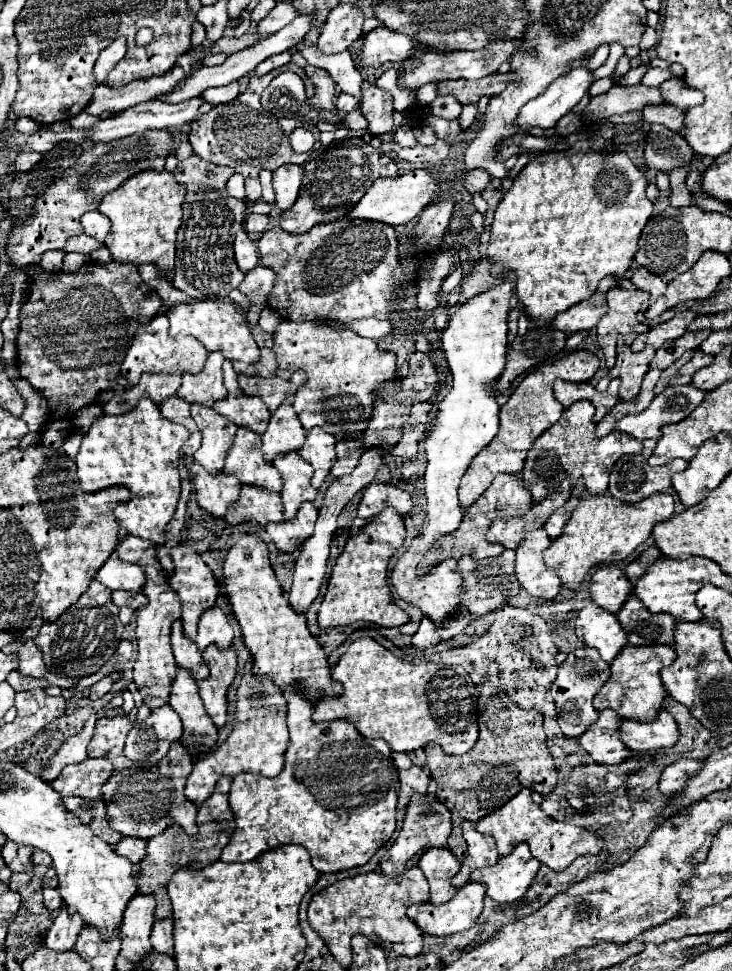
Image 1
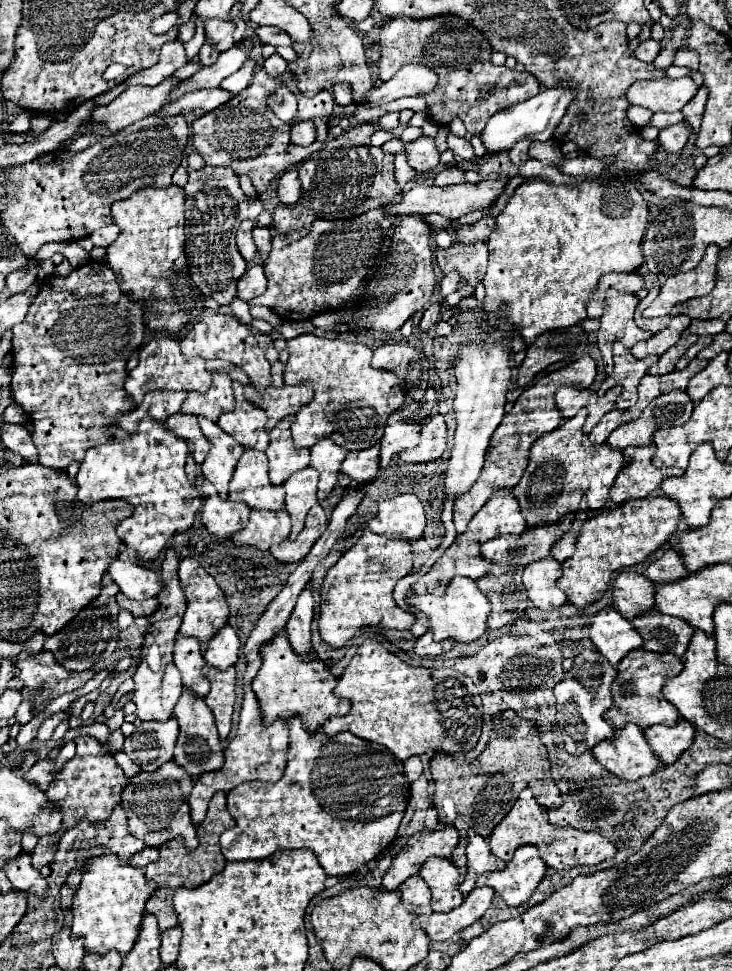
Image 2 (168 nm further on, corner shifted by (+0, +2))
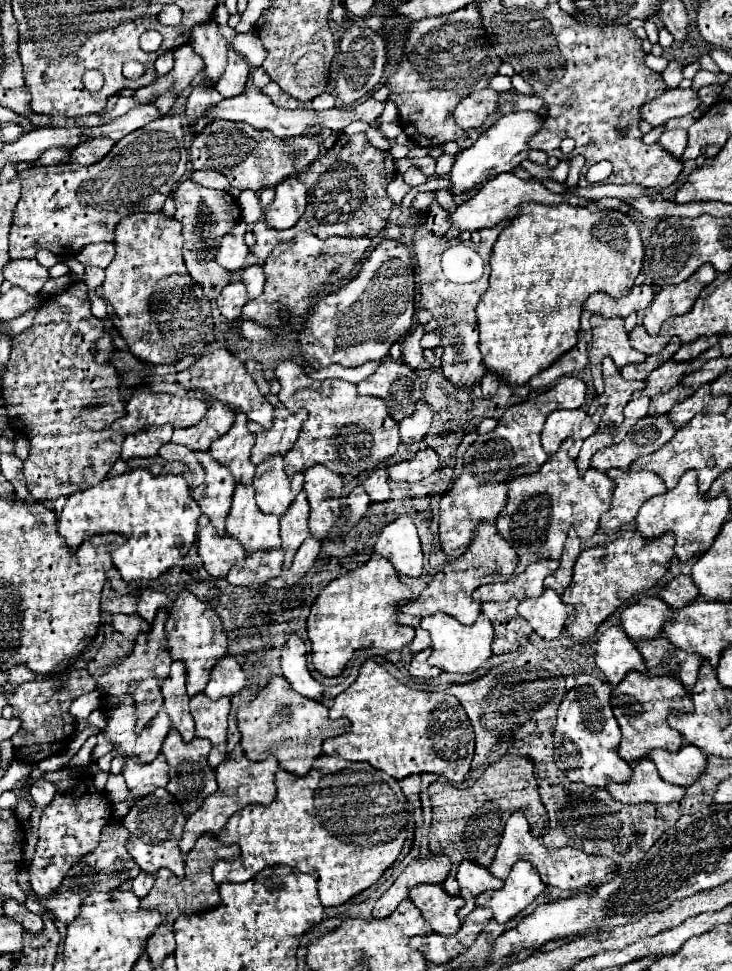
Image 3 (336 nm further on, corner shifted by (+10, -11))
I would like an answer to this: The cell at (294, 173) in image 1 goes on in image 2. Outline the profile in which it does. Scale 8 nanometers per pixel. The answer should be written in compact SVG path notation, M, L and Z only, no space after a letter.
M296 169L286 171L278 181L278 199L286 205L294 205L300 199L300 177Z

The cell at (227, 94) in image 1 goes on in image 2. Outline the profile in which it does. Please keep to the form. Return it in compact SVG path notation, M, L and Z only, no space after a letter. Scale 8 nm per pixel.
M248 57L246 63L234 75L226 77L220 87L226 89L226 91L230 91L230 93L234 93L234 95L238 95L240 91L244 91L248 87L248 83L250 83L250 79L254 75L254 69L256 69L256 61L252 57Z

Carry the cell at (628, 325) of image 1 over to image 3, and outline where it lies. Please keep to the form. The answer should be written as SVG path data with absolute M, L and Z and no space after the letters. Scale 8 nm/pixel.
M592 314L590 322L592 322L590 364L600 364L604 356L610 356L618 368L646 360L646 354L634 350L628 344L628 334L624 330L622 318Z

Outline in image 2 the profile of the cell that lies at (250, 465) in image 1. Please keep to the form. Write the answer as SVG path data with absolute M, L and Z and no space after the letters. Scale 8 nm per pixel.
M246 449L230 481L230 499L246 503L250 509L284 511L284 495L282 487L274 487L268 481L266 453Z

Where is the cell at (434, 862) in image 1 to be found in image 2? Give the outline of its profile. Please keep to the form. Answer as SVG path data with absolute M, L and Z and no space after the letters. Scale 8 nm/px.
M430 857L420 869L420 877L432 891L434 911L448 913L464 901L462 893L458 891L458 885L464 883L464 871L460 871L450 859Z

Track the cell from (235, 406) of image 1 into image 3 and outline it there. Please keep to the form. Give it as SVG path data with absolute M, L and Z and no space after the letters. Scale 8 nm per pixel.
M236 412L236 422L232 428L218 440L212 442L210 454L222 462L222 466L230 468L234 480L240 484L252 484L256 466L250 460L250 450L254 446L254 434L246 428L246 414Z

